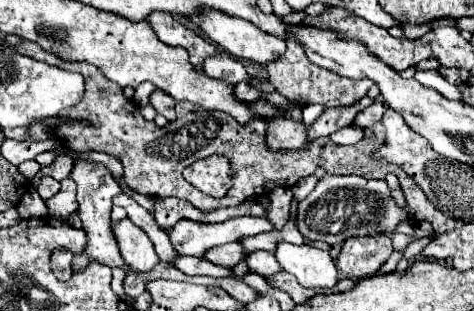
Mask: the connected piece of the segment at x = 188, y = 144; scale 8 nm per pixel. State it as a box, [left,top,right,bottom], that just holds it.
[16,41,456,235]

